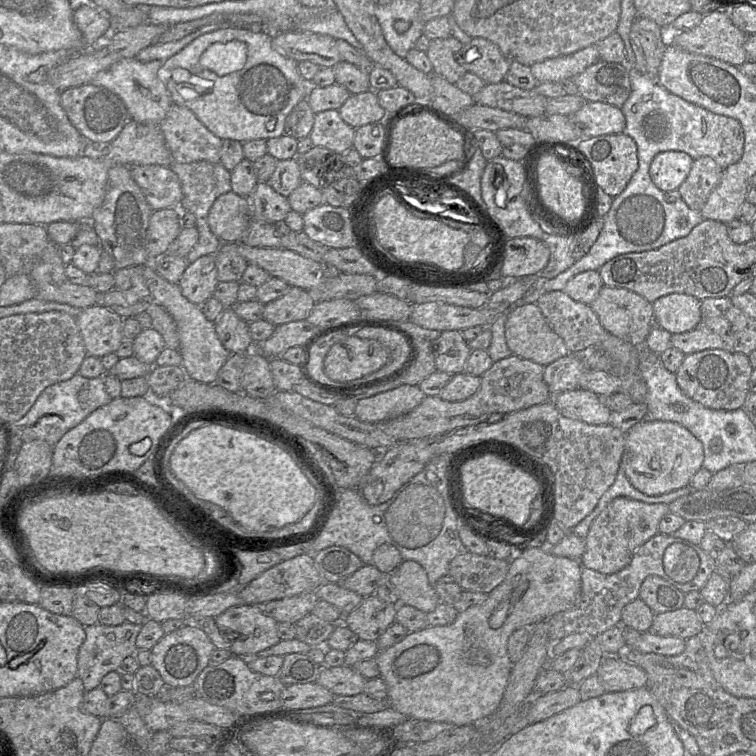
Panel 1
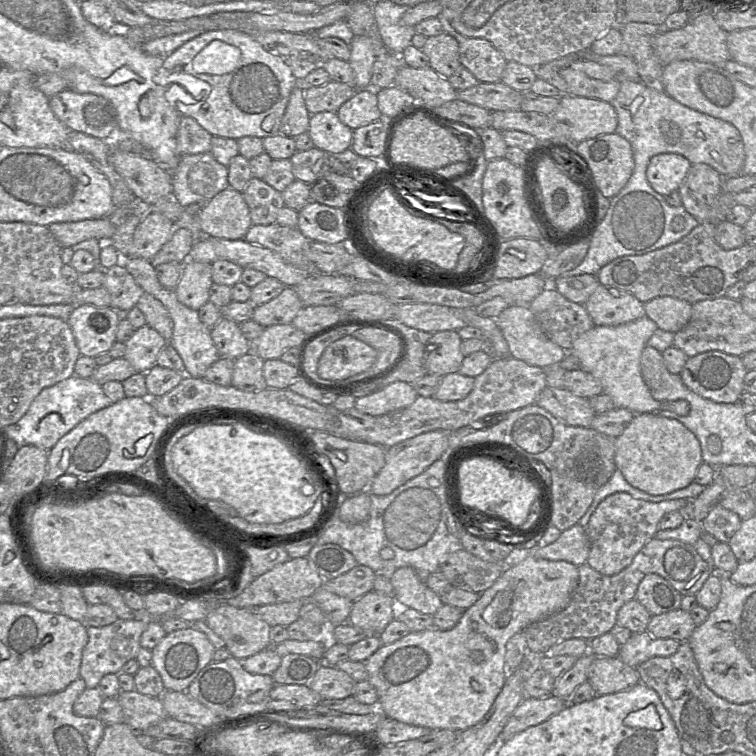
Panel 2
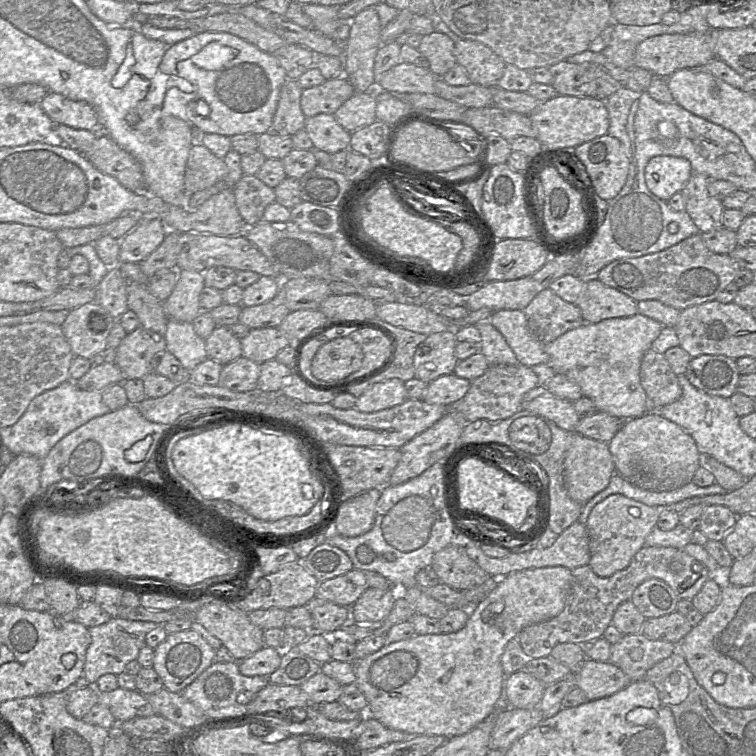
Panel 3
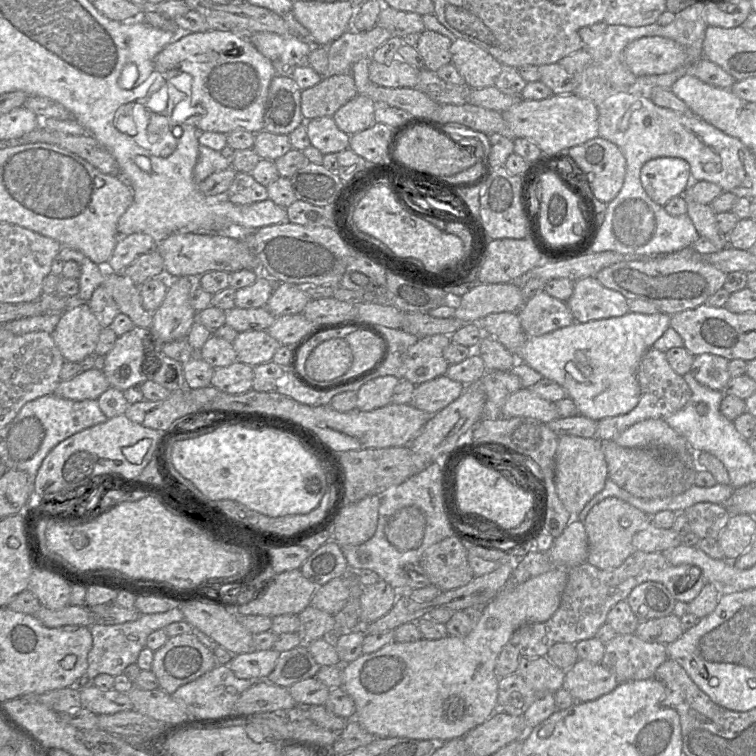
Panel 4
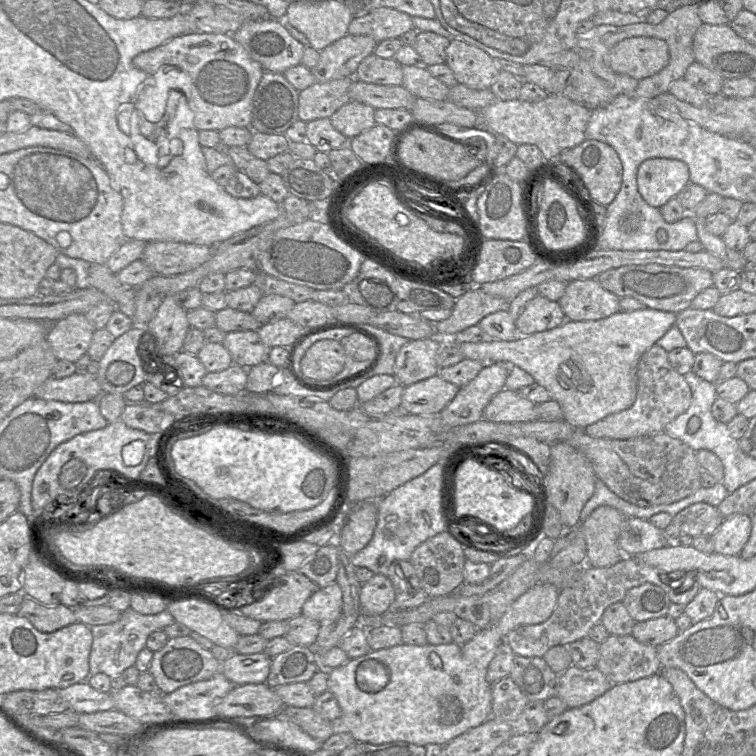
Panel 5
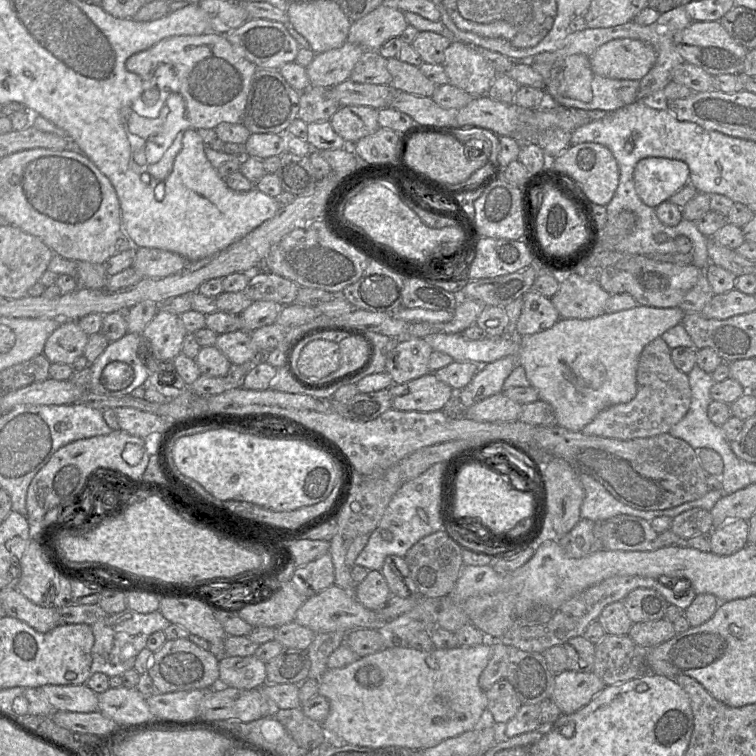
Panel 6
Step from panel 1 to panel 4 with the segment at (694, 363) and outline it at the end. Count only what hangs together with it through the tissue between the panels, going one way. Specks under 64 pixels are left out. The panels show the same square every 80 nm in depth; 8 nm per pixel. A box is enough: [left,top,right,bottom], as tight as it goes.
[690,353,731,391]

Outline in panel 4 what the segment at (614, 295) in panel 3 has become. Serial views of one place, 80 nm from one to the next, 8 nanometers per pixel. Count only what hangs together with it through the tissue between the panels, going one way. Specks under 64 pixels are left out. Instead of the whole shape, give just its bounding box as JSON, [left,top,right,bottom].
[566,277,630,323]

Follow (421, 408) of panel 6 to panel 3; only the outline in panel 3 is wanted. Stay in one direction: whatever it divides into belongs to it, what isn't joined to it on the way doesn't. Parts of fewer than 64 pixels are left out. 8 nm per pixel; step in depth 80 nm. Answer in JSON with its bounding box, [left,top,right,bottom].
[423,374,471,405]

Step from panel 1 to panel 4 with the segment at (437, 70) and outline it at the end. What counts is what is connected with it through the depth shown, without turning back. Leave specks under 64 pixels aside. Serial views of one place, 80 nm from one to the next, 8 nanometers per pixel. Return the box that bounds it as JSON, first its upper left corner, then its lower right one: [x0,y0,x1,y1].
[416,30,451,72]

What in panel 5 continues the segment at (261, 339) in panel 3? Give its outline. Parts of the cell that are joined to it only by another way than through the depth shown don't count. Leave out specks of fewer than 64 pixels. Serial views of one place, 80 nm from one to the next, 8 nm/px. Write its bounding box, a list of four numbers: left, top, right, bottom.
[222,331,269,369]

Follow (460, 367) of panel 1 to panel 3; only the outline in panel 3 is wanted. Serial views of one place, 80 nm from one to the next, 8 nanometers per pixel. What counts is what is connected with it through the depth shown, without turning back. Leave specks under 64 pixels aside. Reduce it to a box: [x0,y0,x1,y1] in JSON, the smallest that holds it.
[414,331,459,383]

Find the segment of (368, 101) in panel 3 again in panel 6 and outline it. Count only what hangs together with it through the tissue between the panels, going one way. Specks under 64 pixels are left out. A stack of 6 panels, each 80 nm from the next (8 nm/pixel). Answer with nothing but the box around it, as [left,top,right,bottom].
[329,105,380,145]

